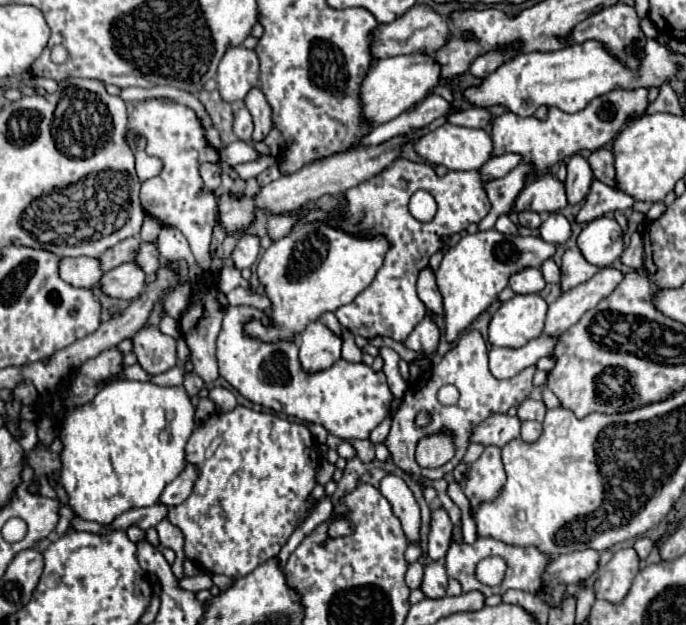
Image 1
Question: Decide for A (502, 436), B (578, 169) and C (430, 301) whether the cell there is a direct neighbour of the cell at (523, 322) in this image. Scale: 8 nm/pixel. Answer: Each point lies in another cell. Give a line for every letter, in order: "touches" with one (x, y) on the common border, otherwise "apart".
A: apart
B: apart
C: apart

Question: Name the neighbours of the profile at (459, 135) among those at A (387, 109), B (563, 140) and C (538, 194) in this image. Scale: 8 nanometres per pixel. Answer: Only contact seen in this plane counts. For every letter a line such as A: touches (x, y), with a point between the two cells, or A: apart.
A: apart
B: touches (493, 144)
C: apart

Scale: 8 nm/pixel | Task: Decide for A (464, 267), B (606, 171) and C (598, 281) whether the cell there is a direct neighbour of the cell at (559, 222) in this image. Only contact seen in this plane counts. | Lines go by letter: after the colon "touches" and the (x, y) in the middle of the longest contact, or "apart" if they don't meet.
A: touches (546, 240)
B: apart
C: apart

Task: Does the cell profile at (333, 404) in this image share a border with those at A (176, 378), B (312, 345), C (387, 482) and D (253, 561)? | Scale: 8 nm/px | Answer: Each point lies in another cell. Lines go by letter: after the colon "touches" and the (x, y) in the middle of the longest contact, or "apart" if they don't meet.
A: apart
B: touches (308, 370)
C: apart
D: touches (291, 418)

